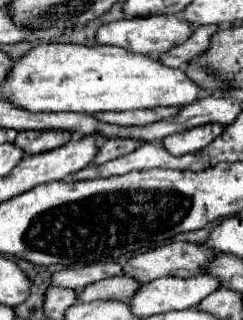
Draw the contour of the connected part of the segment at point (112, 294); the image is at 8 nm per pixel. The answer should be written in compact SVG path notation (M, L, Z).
M113 276L99 282L89 284L81 290L81 302L93 302L93 300L125 300L129 302L131 296L137 292L141 284L133 280L131 276Z

